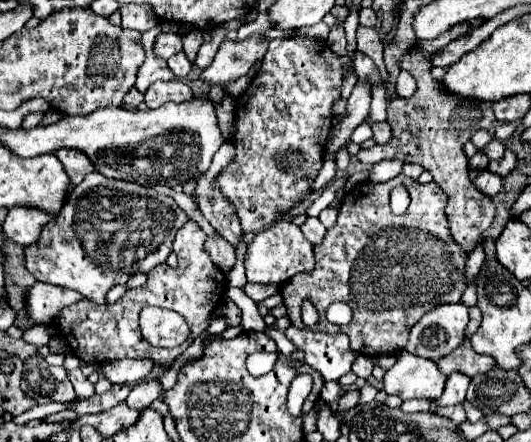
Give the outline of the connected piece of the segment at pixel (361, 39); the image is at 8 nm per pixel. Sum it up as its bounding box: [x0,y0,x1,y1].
[356,25,389,81]

